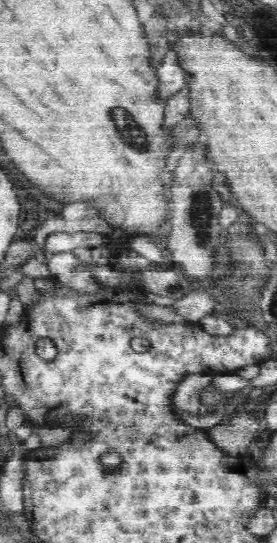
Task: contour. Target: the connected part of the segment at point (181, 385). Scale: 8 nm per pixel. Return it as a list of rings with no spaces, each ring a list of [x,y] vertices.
[[[186,372],[186,374],[182,374],[176,382],[174,404],[193,415],[201,414],[203,409],[200,398],[208,384],[211,384],[212,378],[211,374],[205,372]]]

